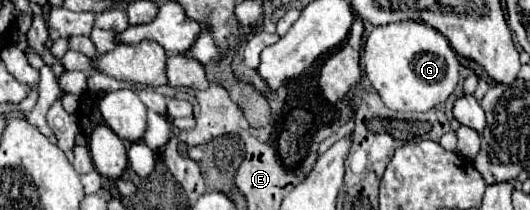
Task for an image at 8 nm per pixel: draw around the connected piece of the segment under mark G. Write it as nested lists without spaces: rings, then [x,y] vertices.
[[[413,20],[373,28],[365,42],[363,64],[371,86],[391,110],[427,112],[443,104],[459,80],[459,60],[449,40],[435,28]]]

